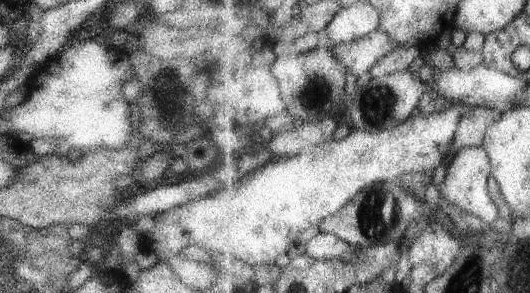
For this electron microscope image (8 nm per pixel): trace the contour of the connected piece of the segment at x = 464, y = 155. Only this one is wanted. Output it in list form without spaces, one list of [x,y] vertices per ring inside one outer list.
[[[484,146],[462,149],[454,157],[454,160],[450,160],[450,165],[448,165],[440,180],[442,197],[450,205],[468,211],[474,217],[479,217],[486,223],[486,226],[494,223],[500,217],[500,207],[498,207],[497,201],[492,199],[492,193],[488,189],[488,181],[492,179],[492,167],[494,167],[488,153],[489,151]]]

